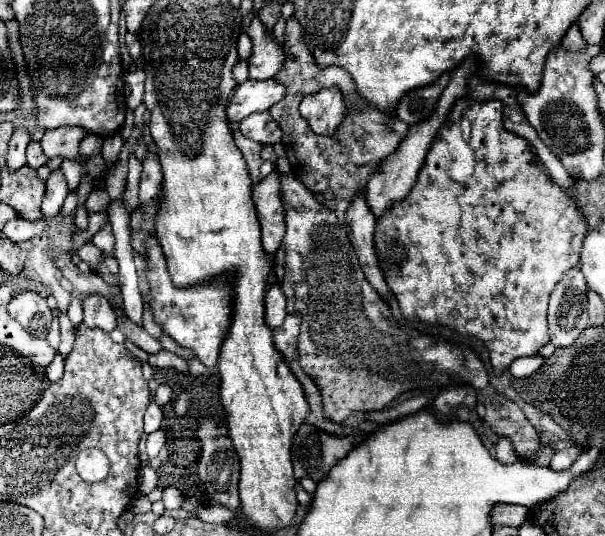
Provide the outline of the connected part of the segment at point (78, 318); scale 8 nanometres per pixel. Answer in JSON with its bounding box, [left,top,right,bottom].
[67,301,83,327]

